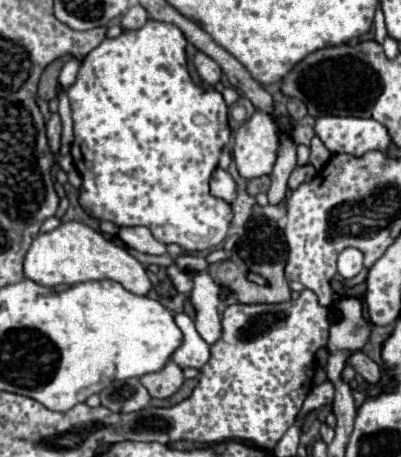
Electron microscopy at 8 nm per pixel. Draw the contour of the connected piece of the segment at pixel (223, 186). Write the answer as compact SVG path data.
M218 167L212 173L212 177L210 177L210 195L218 197L218 199L224 199L228 203L234 201L234 197L236 197L236 183L228 175L228 171L224 171L224 169Z

